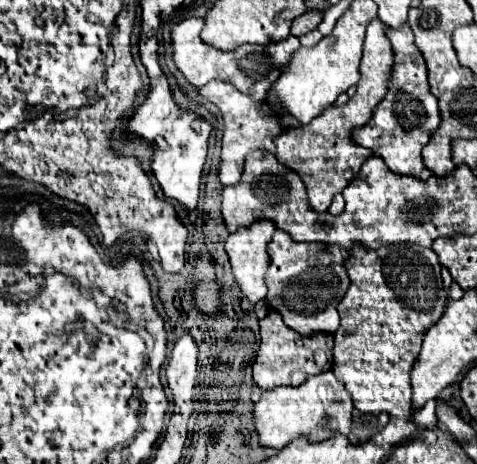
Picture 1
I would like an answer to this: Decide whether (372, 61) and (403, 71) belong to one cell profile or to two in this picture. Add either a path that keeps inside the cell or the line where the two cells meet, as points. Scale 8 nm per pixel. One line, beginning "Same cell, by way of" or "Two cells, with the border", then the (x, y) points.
Two cells, with the border (378, 105), (388, 93), (388, 86), (392, 77), (392, 66), (395, 64), (394, 51), (392, 50), (391, 41), (387, 37), (388, 28)

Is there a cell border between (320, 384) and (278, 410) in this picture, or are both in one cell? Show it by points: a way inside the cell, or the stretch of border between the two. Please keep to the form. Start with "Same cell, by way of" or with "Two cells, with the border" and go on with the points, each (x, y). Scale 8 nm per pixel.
Same cell, by way of (314, 385), (301, 410)

